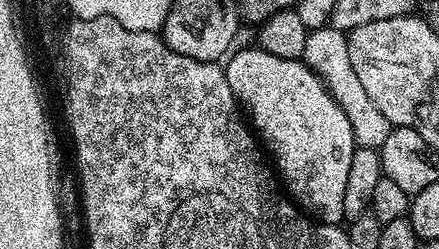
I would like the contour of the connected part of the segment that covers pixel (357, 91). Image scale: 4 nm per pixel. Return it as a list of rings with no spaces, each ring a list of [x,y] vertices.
[[[329,25],[310,30],[302,61],[323,80],[324,87],[332,93],[334,100],[342,108],[342,112],[346,112],[346,120],[350,120],[356,133],[357,147],[379,150],[382,144],[386,144],[386,136],[390,136],[393,128],[392,122],[386,120],[386,116],[382,116],[378,104],[370,100],[366,88],[358,80],[358,75],[354,73],[354,68],[350,65],[350,48],[345,31]]]

